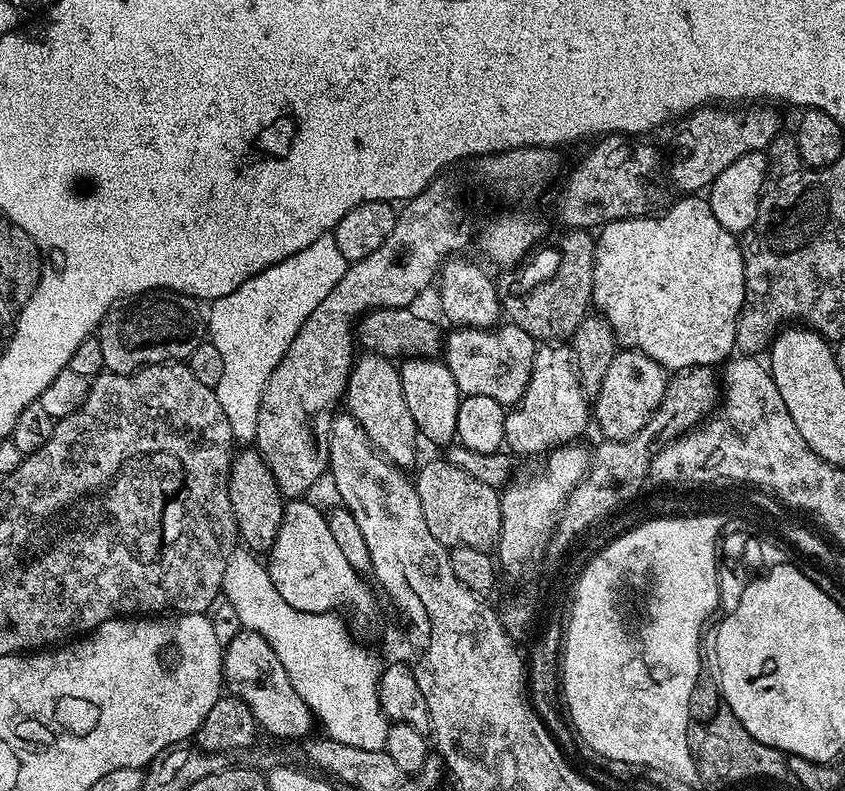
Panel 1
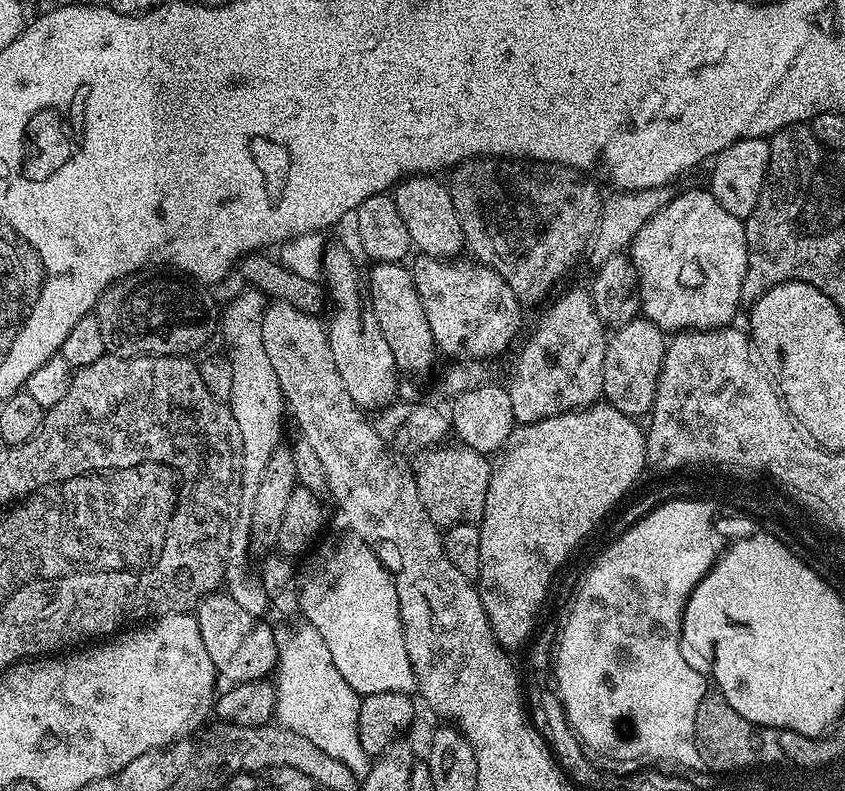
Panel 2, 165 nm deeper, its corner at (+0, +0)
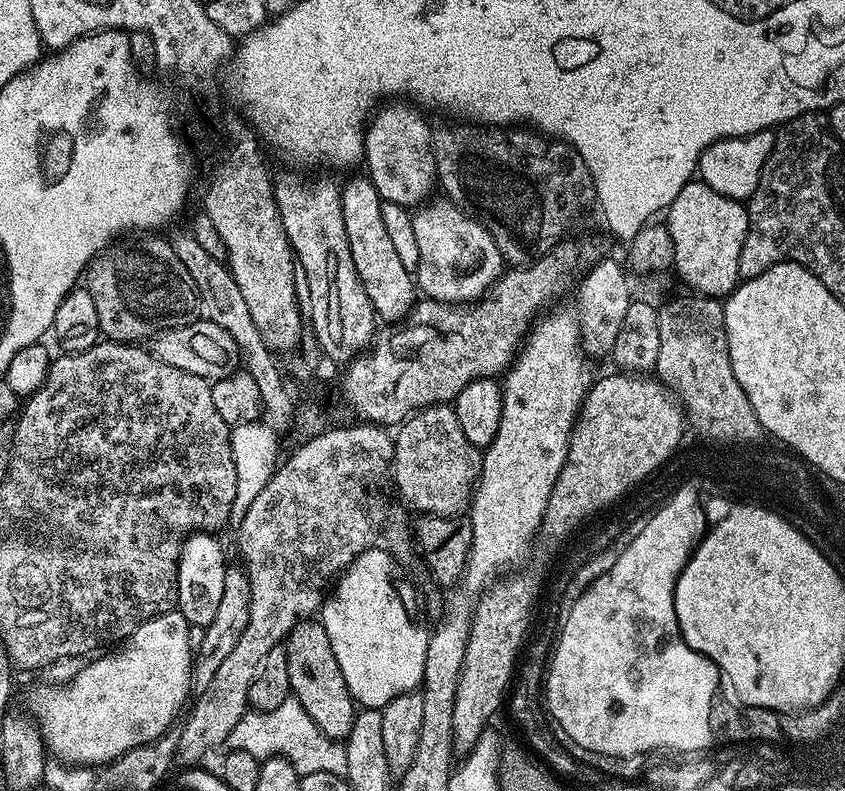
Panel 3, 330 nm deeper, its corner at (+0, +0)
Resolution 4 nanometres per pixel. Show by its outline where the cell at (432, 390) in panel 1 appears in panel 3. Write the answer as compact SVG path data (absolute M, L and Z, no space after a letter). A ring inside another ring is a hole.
M360 174L353 180L348 180L340 188L340 201L342 202L342 222L346 226L346 238L350 242L350 258L354 258L354 270L358 270L358 278L370 298L372 308L377 317L384 322L399 322L412 310L412 305L417 303L418 292L413 273L402 266L398 253L382 222L382 201L378 190L373 186L367 175Z

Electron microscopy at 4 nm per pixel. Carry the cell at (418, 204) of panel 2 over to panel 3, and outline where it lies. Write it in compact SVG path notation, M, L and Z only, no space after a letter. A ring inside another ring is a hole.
M388 102L367 121L364 130L362 164L368 167L368 179L378 190L381 201L401 204L409 210L425 203L433 195L432 187L435 189L438 184L432 153L434 128L424 121L423 115L425 113L411 103Z

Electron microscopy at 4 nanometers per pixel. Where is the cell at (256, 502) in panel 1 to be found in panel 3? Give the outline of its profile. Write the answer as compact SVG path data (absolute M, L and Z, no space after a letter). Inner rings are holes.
M312 618L300 621L288 631L283 650L286 654L291 695L306 710L317 733L321 737L329 736L337 742L347 740L358 708L346 686L346 678L342 678L338 658L334 658L330 637L326 634L323 624Z

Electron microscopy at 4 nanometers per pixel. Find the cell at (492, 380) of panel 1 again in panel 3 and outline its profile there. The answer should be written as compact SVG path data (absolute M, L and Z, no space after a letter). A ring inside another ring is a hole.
M447 198L436 199L429 199L412 212L414 235L418 241L416 287L429 300L467 306L492 287L505 271L506 261L494 238L490 238L475 216L467 216Z

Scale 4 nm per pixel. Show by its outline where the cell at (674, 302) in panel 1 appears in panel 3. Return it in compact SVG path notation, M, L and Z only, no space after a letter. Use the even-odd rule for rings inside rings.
M693 178L674 198L674 202L666 209L666 223L670 230L670 238L674 242L674 272L689 284L693 293L709 298L724 298L729 292L735 290L740 280L738 258L742 254L742 242L748 233L748 210L741 201L731 200L718 190L710 190L704 181Z

